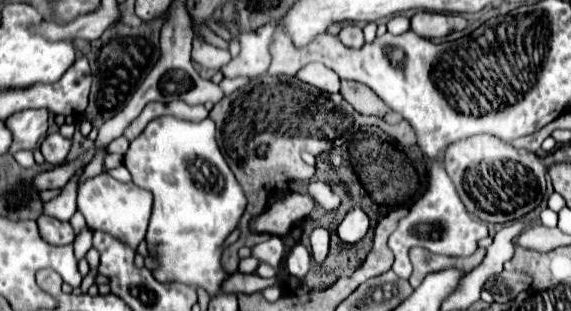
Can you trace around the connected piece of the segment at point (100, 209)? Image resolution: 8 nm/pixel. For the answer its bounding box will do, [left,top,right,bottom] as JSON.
[77,181,153,249]

